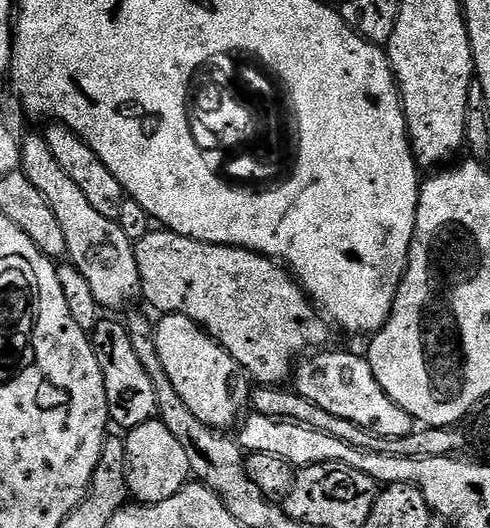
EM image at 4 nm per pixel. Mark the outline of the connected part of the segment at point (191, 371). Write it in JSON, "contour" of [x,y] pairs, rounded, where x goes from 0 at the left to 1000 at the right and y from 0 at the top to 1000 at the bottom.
{"contour":[[[339,593],[327,606],[316,616],[316,657],[349,733],[365,741],[365,756],[382,763],[398,794],[445,816],[467,816],[476,795],[480,805],[494,788],[492,773],[512,759],[512,729],[490,688],[390,604]]]}

